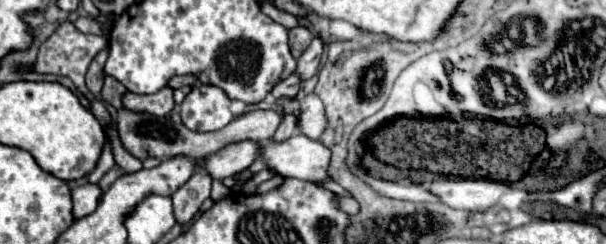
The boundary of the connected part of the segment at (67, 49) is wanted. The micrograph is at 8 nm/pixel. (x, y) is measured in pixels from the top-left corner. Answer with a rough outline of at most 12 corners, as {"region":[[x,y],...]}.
{"region":[[72,22],[42,44],[34,70],[68,76],[90,102],[104,130],[108,108],[86,88],[92,58],[106,48],[104,36],[82,34]]}

